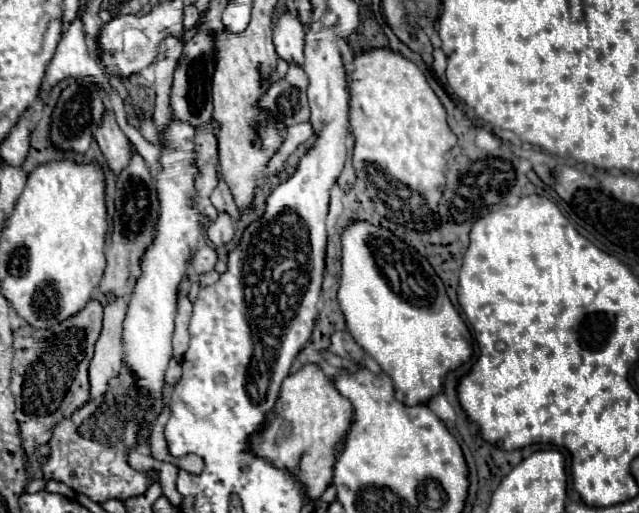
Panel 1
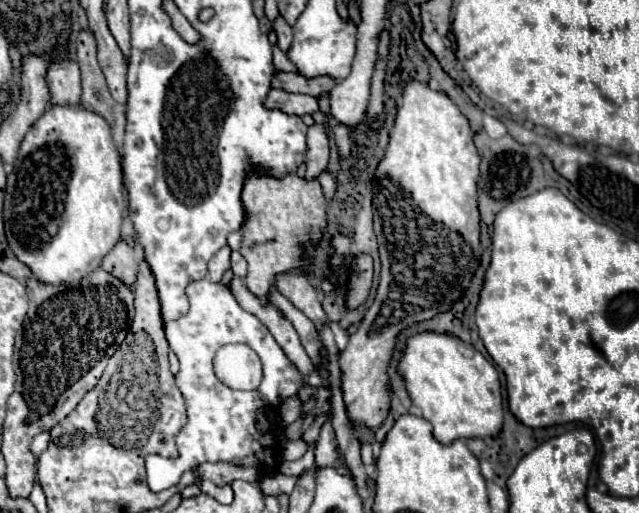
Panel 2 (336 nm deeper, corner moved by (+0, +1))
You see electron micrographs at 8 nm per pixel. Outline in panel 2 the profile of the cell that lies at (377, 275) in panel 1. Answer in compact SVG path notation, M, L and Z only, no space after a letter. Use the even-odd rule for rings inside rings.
M431 330L413 334L401 352L397 372L405 382L411 402L431 422L433 436L441 444L449 444L455 438L493 436L501 430L503 406L499 374L469 342Z

